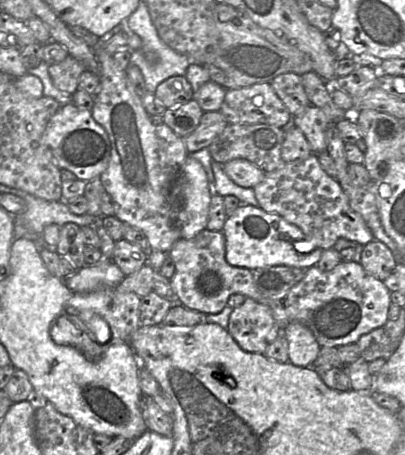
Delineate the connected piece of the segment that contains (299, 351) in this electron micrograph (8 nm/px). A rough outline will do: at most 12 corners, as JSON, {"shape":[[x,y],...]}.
{"shape":[[292,322],[282,330],[288,362],[312,367],[321,348],[312,332]]}

